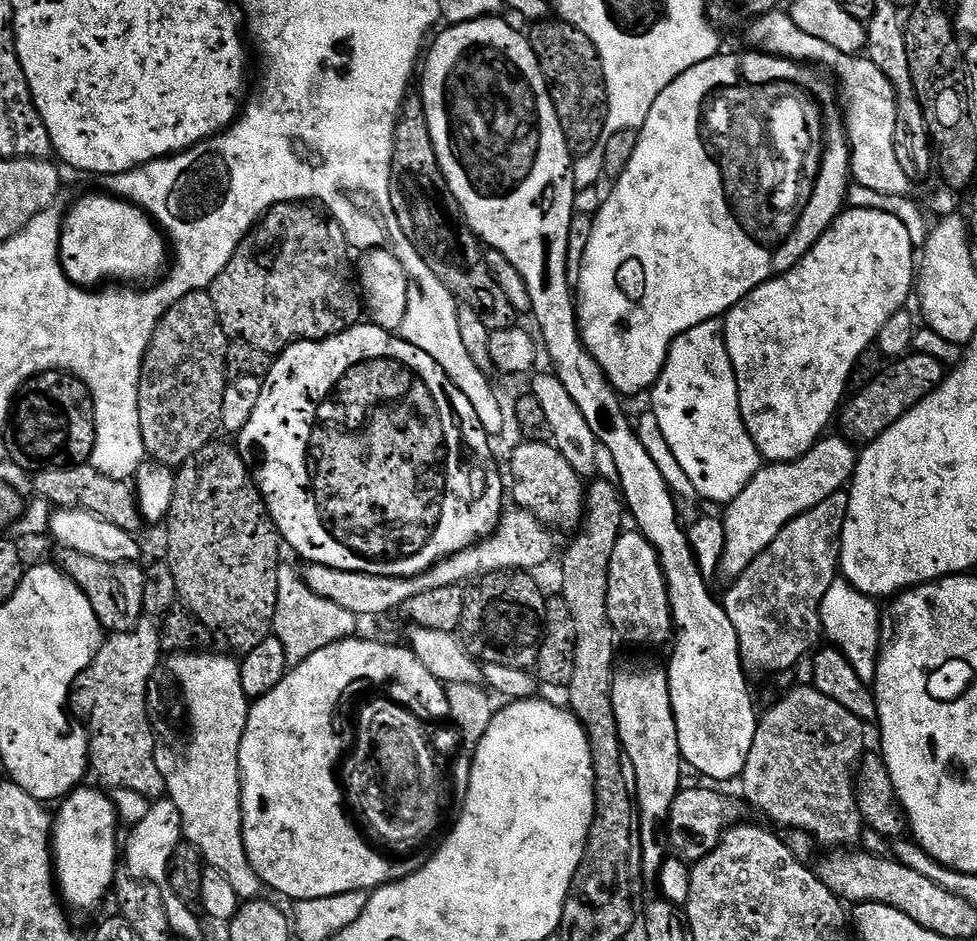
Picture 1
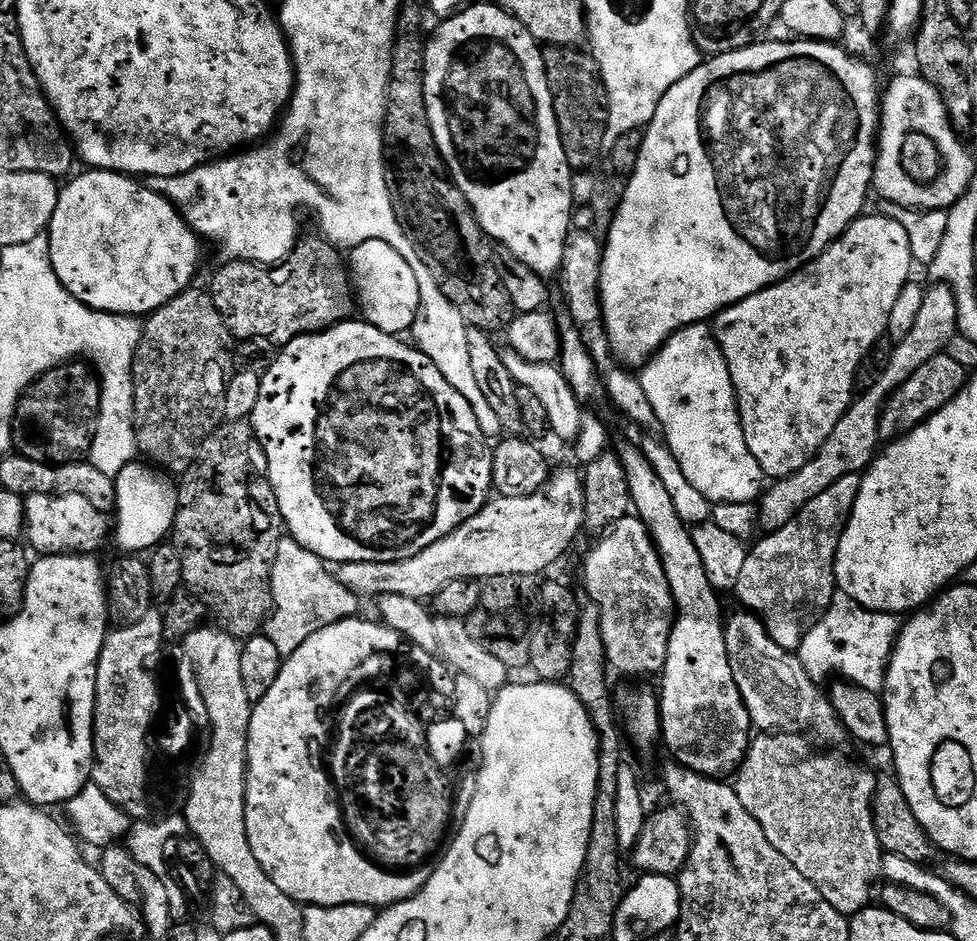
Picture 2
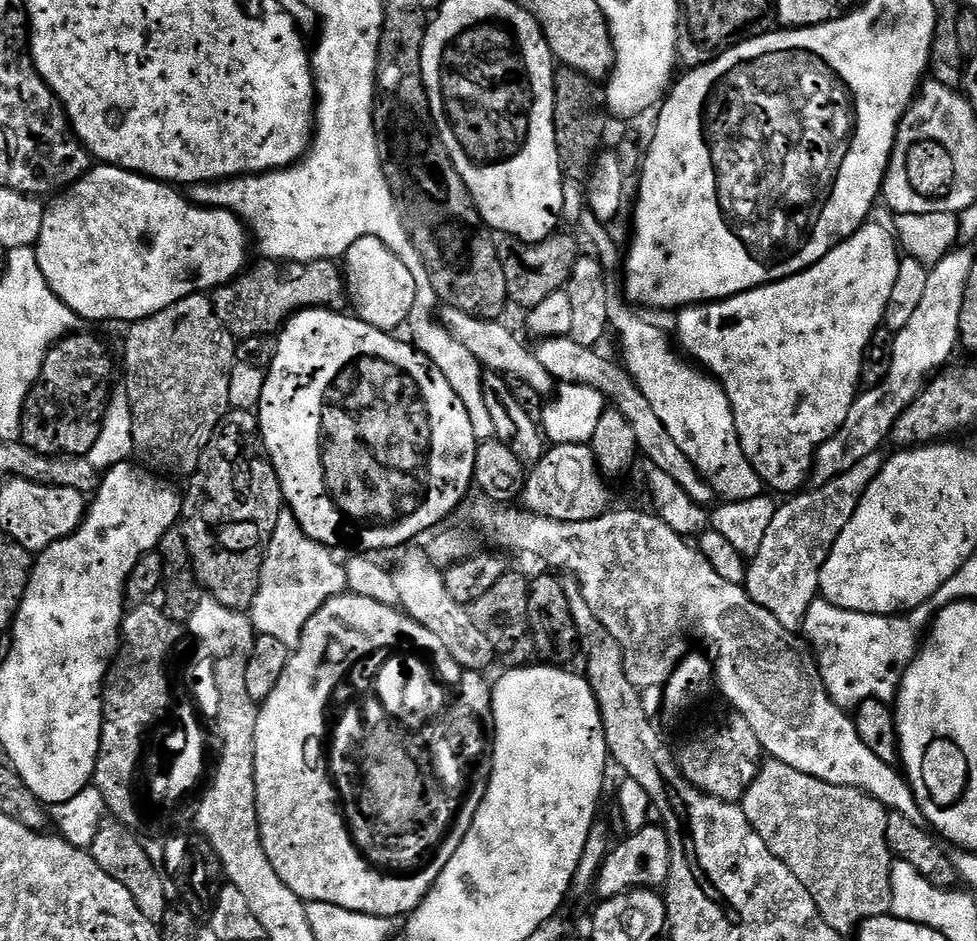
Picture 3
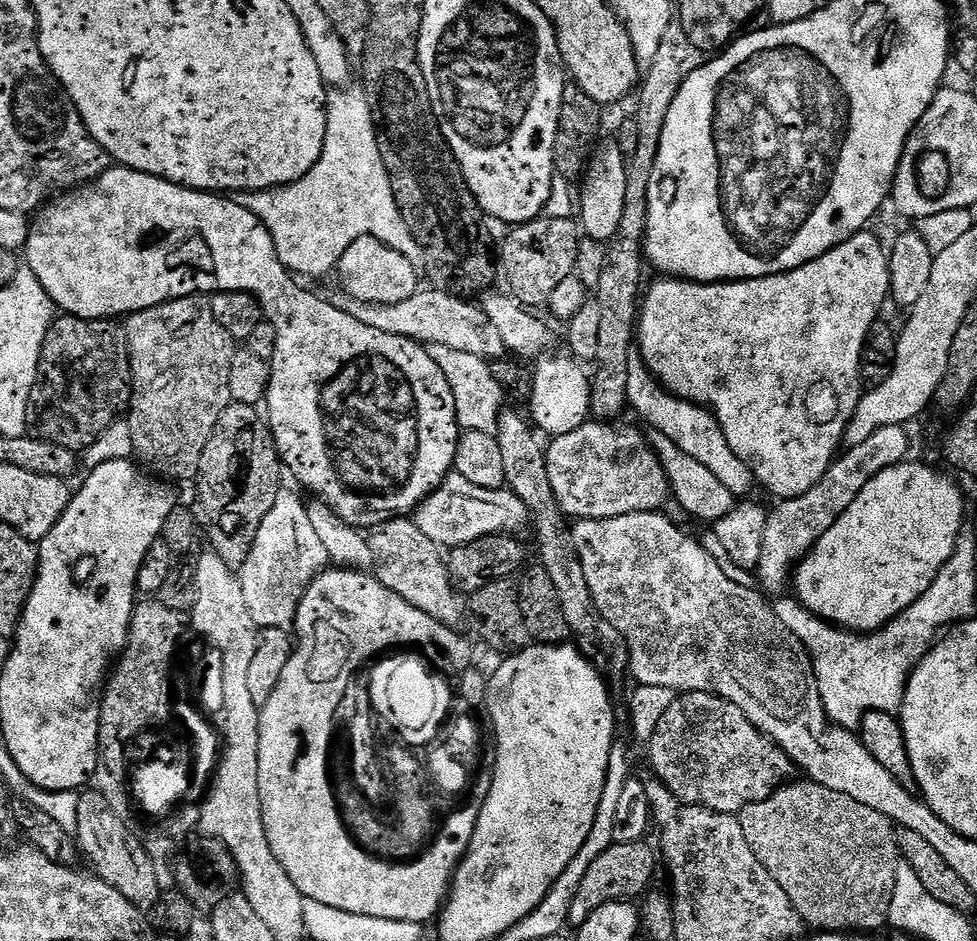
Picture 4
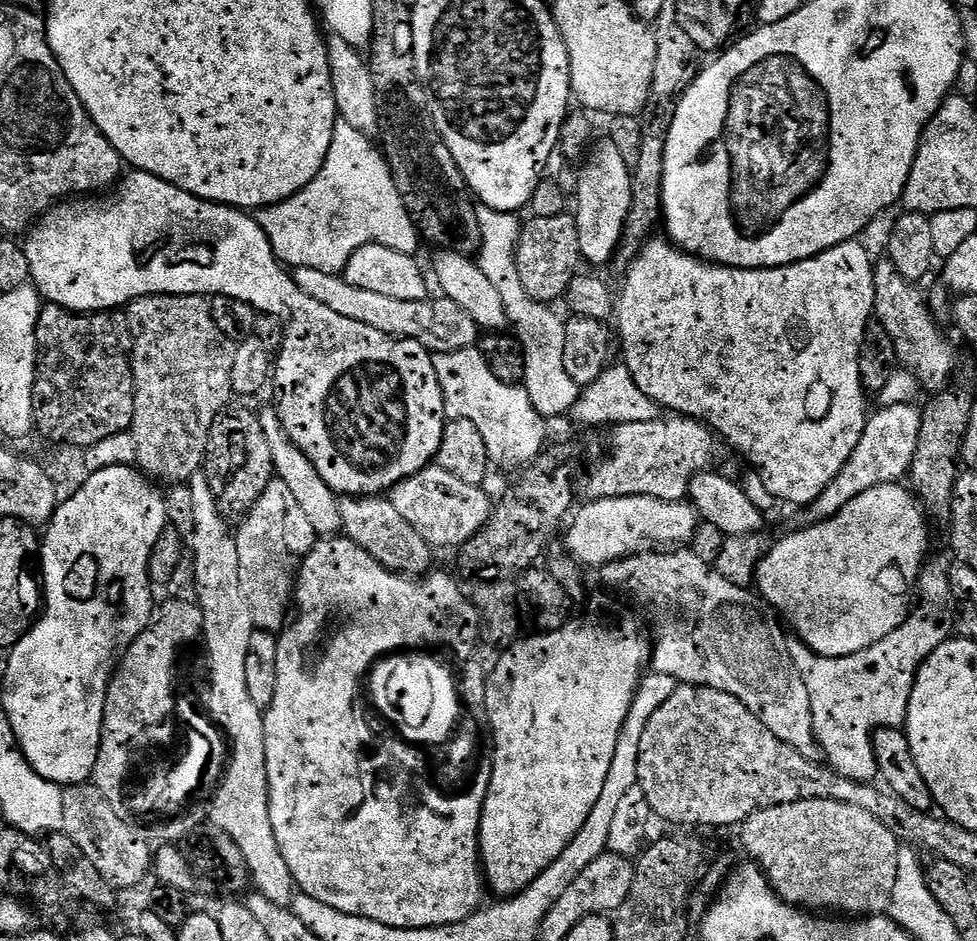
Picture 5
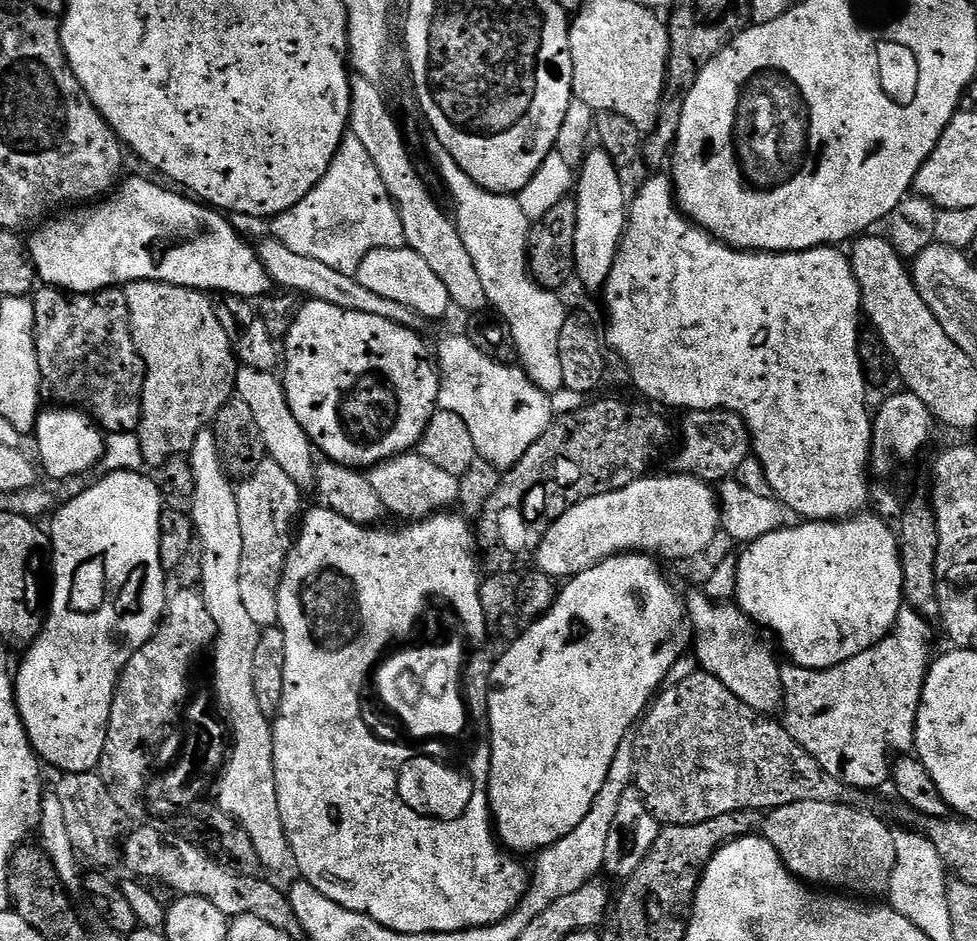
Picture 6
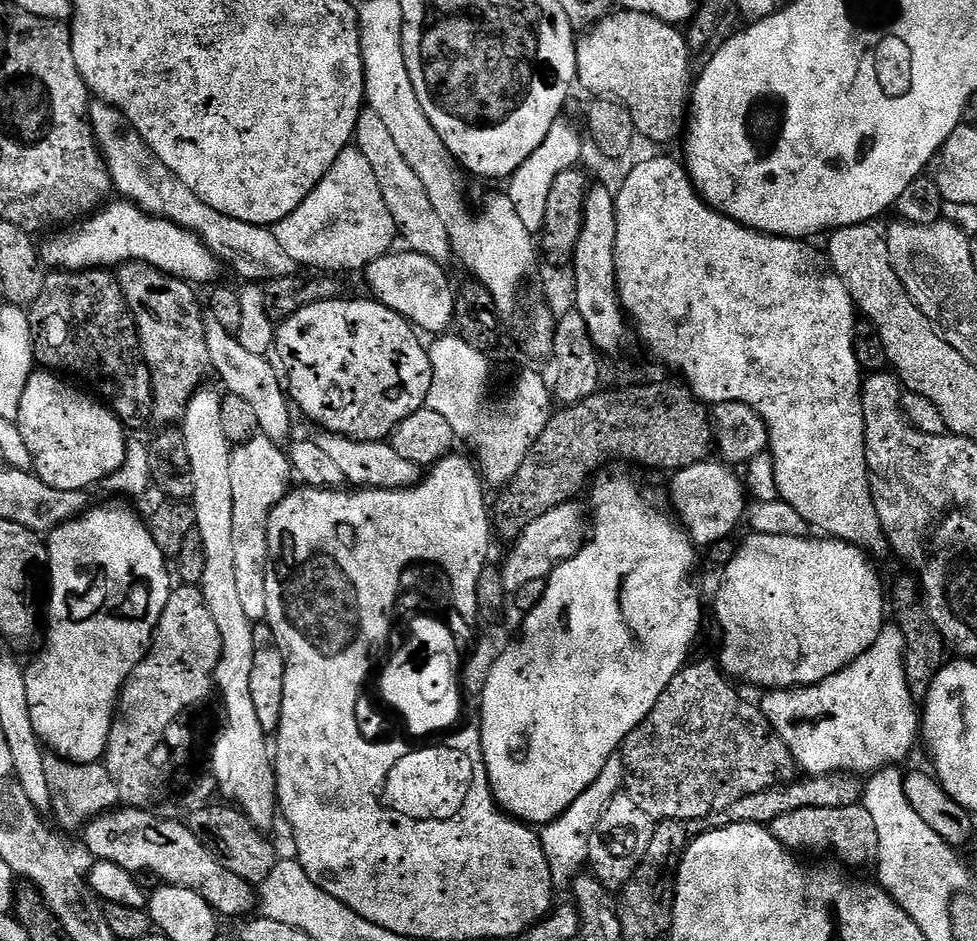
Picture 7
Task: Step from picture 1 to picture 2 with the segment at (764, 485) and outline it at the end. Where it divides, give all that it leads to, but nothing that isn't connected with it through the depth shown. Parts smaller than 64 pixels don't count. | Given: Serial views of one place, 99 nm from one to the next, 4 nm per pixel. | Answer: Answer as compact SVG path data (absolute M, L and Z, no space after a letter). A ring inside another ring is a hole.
M933 283L925 291L922 310L918 310L918 318L906 338L902 338L891 349L892 361L879 378L877 385L864 395L857 395L848 408L848 412L834 426L834 434L826 438L826 442L816 452L816 456L802 470L790 474L784 480L777 480L761 495L758 501L758 524L765 533L777 532L786 522L790 522L822 490L830 490L838 478L846 478L846 474L863 473L877 455L880 439L880 414L888 403L889 396L914 374L930 358L947 349L952 336L957 335L955 295L946 284Z

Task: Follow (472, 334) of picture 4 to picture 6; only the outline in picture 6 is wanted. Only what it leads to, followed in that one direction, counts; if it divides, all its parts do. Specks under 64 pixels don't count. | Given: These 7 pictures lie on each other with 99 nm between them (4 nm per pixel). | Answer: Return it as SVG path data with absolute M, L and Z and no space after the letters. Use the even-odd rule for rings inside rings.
M267 239L258 244L258 264L271 283L280 287L277 289L287 290L301 297L304 295L308 300L321 300L330 306L342 306L342 310L354 310L358 314L374 314L374 318L386 318L390 322L402 325L403 328L420 330L425 327L426 321L417 312L401 306L399 302L390 302L390 298L381 298L379 294L366 290L366 286L362 286L362 282L358 282L355 276L338 274L338 270L334 270L331 266L325 266L315 258L305 258L304 255L288 249L280 240Z

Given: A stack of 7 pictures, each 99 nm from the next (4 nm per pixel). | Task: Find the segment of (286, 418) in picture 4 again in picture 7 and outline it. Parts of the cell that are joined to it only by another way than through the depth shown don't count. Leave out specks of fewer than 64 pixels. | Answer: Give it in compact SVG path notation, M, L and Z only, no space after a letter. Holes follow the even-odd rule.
M109 203L95 214L89 215L73 236L67 236L64 233L67 231L64 230L52 234L57 236L50 237L44 246L42 244L43 263L56 270L82 272L89 268L108 270L113 266L140 260L196 286L216 282L211 280L219 278L221 261L206 247L200 237L174 222L164 220L161 216L151 216L149 212L142 211L137 204L119 203ZM348 299L306 306L279 325L278 348L288 355L289 380L287 376L286 384L295 405L297 402L312 419L317 420L325 433L352 440L387 441L402 421L428 403L432 385L428 348L419 340L417 329L379 300Z

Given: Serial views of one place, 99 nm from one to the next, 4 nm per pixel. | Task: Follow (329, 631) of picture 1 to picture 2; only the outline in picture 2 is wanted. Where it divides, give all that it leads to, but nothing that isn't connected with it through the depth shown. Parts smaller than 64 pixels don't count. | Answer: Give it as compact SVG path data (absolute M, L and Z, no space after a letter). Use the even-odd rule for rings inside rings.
M286 538L278 546L278 558L274 558L272 567L272 603L274 607L266 624L266 634L270 642L278 646L278 654L287 658L290 654L294 654L294 650L298 650L298 646L302 646L302 642L306 642L306 638L310 638L310 634L339 620L353 619L359 613L356 611L359 610L362 600L356 593L342 586L342 582L338 582L333 569L325 561L319 560L314 553L306 550L298 541Z

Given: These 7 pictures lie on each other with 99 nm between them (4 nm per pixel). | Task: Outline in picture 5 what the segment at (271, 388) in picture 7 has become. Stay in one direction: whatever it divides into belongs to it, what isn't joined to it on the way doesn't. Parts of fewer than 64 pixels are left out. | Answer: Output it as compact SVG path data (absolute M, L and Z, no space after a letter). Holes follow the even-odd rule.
M275 407L259 409L258 415L262 422L262 430L266 434L266 442L270 442L270 454L274 458L278 479L286 482L286 487L294 494L294 498L298 498L298 506L302 506L306 519L312 523L318 534L339 533L344 526L340 513L341 497L333 488L326 486L326 482L322 482L322 474L318 474L314 462L310 462L310 458L306 458L306 454L302 454L300 447L290 438Z

